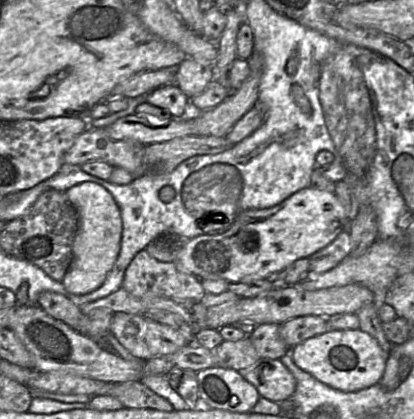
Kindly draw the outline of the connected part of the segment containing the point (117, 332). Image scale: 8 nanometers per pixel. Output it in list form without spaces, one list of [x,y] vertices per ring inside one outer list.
[[[126,312],[114,313],[110,333],[127,351],[143,361],[171,356],[192,342],[171,326],[153,321],[142,314]]]

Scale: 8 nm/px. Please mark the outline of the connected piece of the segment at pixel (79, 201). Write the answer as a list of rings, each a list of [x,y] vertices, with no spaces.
[[[83,182],[66,191],[78,213],[78,232],[73,243],[73,259],[61,281],[73,295],[85,295],[98,289],[112,269],[120,250],[122,221],[113,196],[95,182]]]

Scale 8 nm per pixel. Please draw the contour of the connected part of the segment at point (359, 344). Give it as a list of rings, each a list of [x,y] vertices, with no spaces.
[[[361,329],[329,330],[290,350],[295,364],[323,384],[342,392],[356,392],[380,382],[389,353]]]

